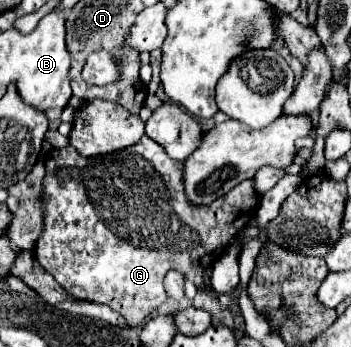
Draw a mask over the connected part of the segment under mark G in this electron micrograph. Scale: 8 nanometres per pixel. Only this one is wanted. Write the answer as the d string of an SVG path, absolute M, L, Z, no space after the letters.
M148 135L128 149L102 157L84 159L72 145L54 149L46 157L44 193L46 229L34 247L38 263L50 271L70 295L112 307L130 327L140 327L144 317L166 301L162 285L166 271L178 269L190 281L202 285L204 269L224 253L232 239L246 227L246 221L254 221L258 209L258 193L252 181L242 181L228 195L218 197L210 205L192 205L184 195L182 163L170 159Z

